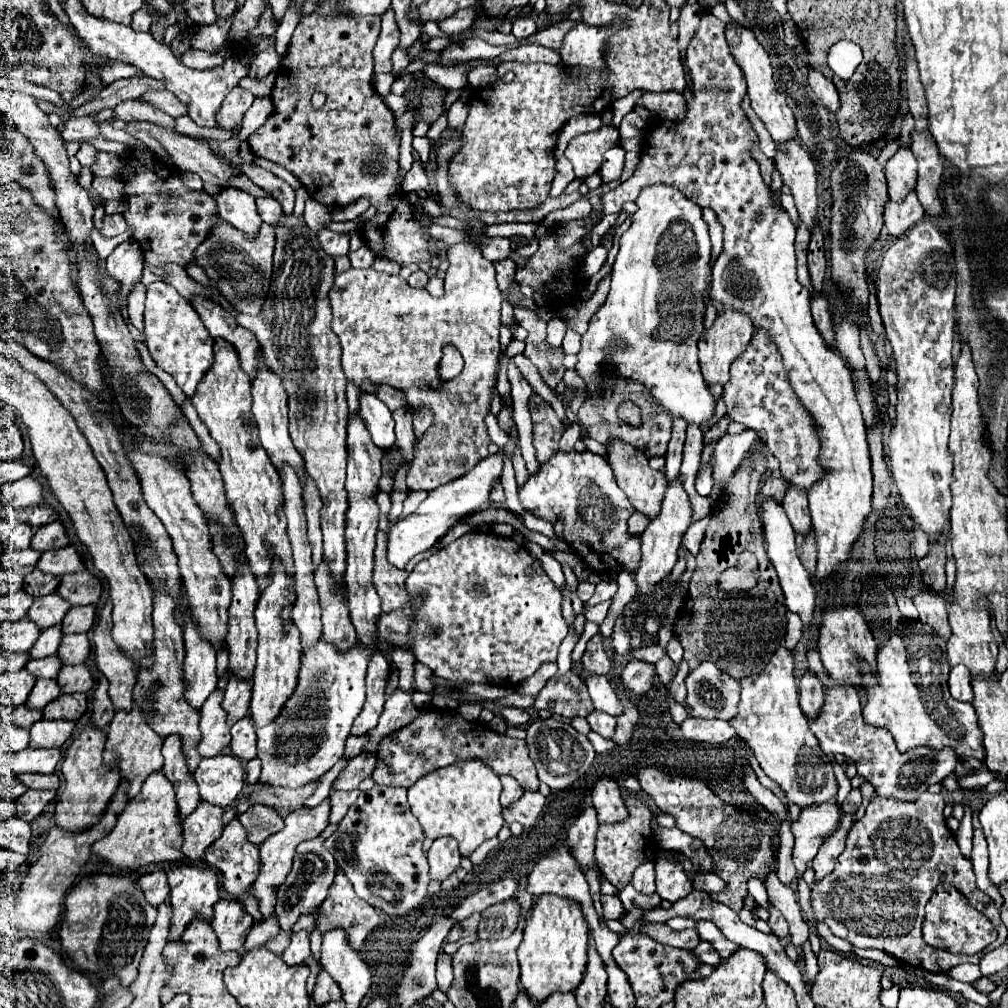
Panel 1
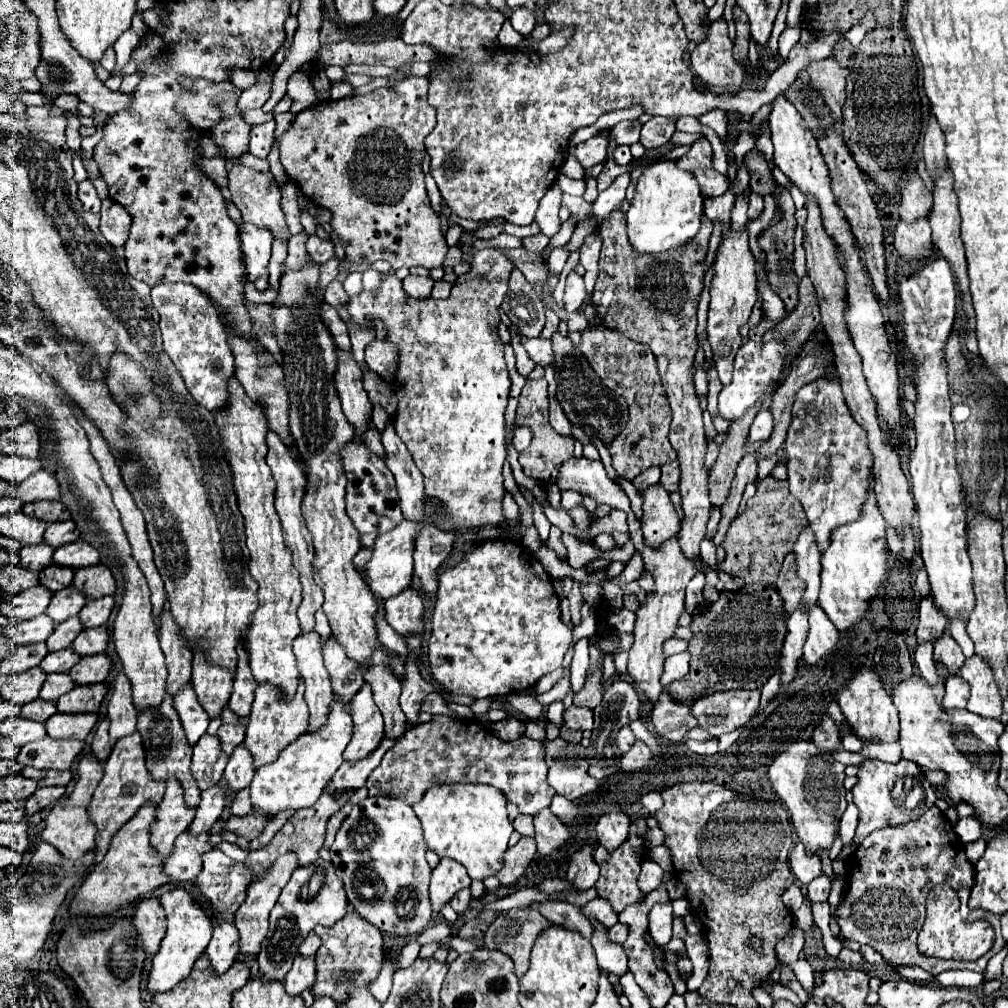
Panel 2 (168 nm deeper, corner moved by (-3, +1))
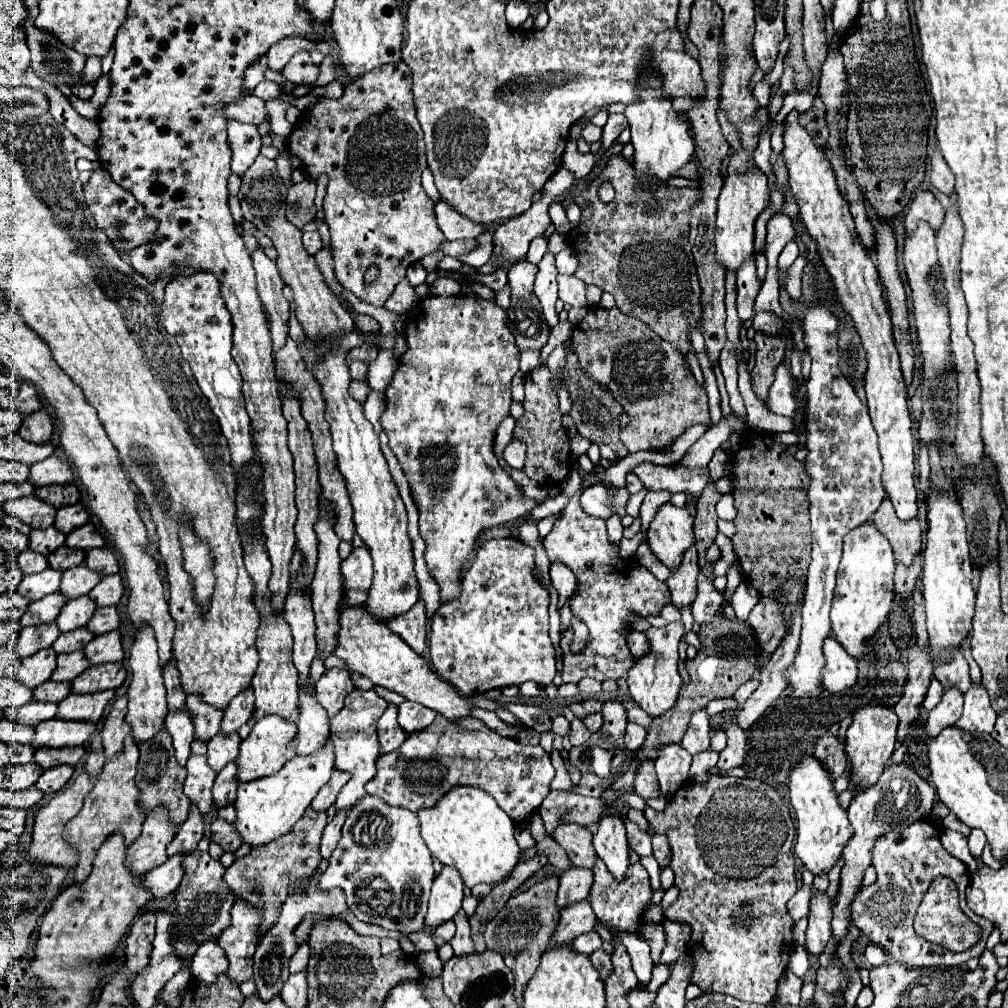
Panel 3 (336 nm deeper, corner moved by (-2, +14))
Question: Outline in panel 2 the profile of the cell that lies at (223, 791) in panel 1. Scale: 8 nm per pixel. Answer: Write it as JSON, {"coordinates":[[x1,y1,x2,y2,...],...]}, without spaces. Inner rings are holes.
{"coordinates":[[222,784,212,786,212,790,206,790,202,794,194,822,188,828,188,834,200,836,200,834,208,832,212,828,212,824,222,816,224,806,226,806,226,790,222,788]]}

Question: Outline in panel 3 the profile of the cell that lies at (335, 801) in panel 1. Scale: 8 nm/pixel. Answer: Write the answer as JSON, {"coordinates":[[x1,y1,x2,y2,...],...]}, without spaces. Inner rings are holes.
{"coordinates":[[339,809,339,813,335,813,335,817,333,817,333,819,325,825,325,829,323,829,321,855,323,855,325,859,329,859,329,857,331,857,333,849,335,849,335,845,337,845,339,837,341,837,341,827,343,827,345,815,347,815,347,813,343,813,343,809]]}

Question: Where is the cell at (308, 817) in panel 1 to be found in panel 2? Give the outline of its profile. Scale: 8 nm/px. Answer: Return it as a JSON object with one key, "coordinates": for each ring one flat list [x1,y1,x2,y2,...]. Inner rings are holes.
{"coordinates":[[284,854,284,858,278,858,276,860,276,866,272,866,272,870,268,870,268,874,260,880,260,882,252,882,248,886,248,892,246,892,246,900,242,902,242,906,236,910,236,918,234,918,234,924,238,928,238,934,240,934,240,954,244,956,252,956,256,958,258,952,260,952,260,942,264,940,264,934,268,930,268,918,270,918,270,910,274,908,282,888,286,886,288,878,292,876,296,868,296,858,292,858,292,854]]}

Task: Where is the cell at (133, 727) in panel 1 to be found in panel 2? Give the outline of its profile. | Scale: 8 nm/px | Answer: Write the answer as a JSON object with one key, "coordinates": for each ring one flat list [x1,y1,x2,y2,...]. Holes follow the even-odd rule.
{"coordinates":[[136,732,136,734,128,736,128,738,122,738,114,746,110,758,106,760,106,764,104,764,104,778,100,780,100,784,98,784,96,792,94,792,94,800,88,806,88,818,98,828,94,864,100,862,100,858,106,854,106,850,110,846,112,836,138,812,138,808,142,808,146,802,154,802,154,804,162,802,164,788,166,786,160,786,160,782,152,782,148,778,140,734]]}

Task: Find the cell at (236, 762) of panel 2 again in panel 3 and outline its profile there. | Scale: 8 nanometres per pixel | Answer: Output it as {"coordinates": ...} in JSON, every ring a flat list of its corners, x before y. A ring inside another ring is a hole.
{"coordinates":[[231,761,231,763,227,763,227,765,219,771,219,775,217,775,217,779,215,779,215,785,213,785,213,801,215,801,219,807,235,801,235,795,237,795,235,773,237,773,235,761]]}

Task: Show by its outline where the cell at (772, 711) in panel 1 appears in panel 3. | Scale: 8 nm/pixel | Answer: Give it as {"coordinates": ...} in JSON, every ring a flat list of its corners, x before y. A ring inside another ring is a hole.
{"coordinates":[[801,755,797,765,789,771,789,797,797,815,797,857,815,875,829,871,851,837,851,825,847,821,847,811,839,805,839,795,835,793,831,773,827,767,819,765,817,757]]}

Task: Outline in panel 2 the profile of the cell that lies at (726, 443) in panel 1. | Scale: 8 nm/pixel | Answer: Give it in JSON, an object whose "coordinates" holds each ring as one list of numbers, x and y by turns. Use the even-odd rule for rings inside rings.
{"coordinates":[[766,404,766,406,758,412,758,416,756,416,754,424,752,424,752,430,750,430,750,436,748,436,748,444,770,438,772,430,774,430,774,416,772,416,772,408]]}

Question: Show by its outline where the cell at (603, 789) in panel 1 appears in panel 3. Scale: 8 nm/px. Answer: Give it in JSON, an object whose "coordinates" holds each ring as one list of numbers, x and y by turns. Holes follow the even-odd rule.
{"coordinates":[[611,813,599,821,597,831,593,835,593,847,607,865,607,869,613,873,613,877,623,879,629,865,629,847,627,831,621,817]]}

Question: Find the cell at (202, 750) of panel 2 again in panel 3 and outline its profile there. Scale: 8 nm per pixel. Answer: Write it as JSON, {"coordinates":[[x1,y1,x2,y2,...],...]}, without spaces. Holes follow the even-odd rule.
{"coordinates":[[193,755,187,761,187,779,183,783,185,795,199,807,203,815,209,813,213,797,211,797,211,787,217,777,217,773,207,765,207,755]]}

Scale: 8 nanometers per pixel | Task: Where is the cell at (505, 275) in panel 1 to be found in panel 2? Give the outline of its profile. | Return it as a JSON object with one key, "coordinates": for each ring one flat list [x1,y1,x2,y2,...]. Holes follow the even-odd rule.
{"coordinates":[[518,270,512,272,502,310,508,314,510,322,516,326,520,336,540,336,544,328,544,302,534,294,532,284]]}

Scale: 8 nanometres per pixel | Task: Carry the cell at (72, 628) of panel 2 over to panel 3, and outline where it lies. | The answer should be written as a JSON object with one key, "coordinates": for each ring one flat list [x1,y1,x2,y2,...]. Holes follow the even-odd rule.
{"coordinates":[[77,597,77,599,65,603,65,607,61,609,55,623,61,633,67,633,67,631,85,627,93,613,95,613,95,603,89,597]]}

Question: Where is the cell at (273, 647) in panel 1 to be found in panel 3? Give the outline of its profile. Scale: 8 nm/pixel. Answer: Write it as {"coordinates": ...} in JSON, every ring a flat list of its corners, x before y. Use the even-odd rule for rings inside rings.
{"coordinates":[[267,715,263,719,255,719,249,737,239,747,237,779,239,781,253,781,259,777,273,775,275,769,281,769,283,763,295,755,295,737,297,737,295,723,283,721,283,717,279,717,279,715]]}

